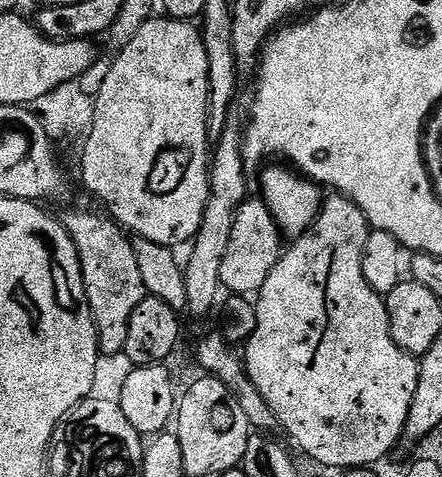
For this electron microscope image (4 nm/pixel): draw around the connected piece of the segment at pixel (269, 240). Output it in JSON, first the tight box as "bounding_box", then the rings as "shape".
{"bounding_box":[220,200,282,296],"shape":[[[245,200],[237,210],[234,232],[230,232],[230,244],[226,247],[226,260],[222,260],[220,284],[232,296],[259,294],[262,284],[266,284],[266,276],[270,276],[282,253],[282,235],[268,205],[263,200],[252,201]]]}

